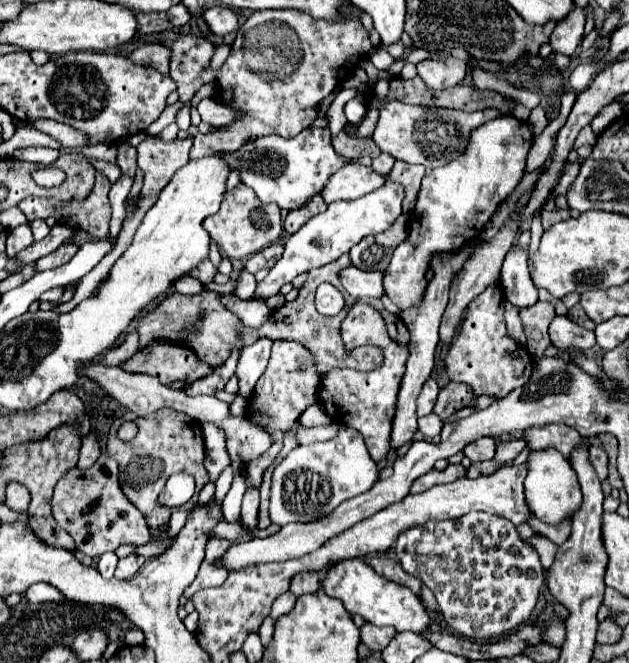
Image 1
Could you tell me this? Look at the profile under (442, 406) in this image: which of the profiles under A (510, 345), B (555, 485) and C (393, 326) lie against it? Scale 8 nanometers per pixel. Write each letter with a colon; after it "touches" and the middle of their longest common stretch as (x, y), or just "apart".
A: touches (465, 385)
B: apart
C: apart

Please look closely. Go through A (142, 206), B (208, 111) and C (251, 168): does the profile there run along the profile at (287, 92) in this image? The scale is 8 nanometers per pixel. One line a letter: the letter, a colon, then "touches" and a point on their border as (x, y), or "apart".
A: touches (190, 148)
B: touches (231, 107)
C: touches (286, 137)

